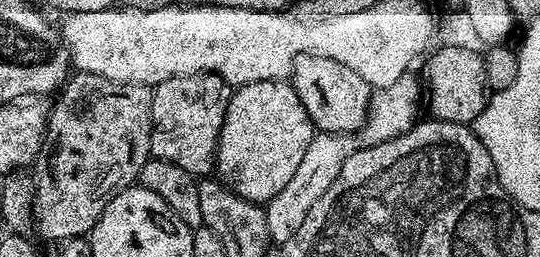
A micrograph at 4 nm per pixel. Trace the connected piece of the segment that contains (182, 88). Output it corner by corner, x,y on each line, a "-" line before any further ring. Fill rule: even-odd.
201,72
197,76
169,78
154,85
151,93
151,154
154,159
173,162
191,176
207,178
216,171
219,135
225,122
232,89
214,72

